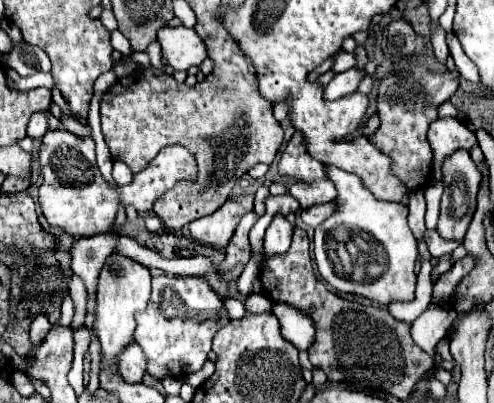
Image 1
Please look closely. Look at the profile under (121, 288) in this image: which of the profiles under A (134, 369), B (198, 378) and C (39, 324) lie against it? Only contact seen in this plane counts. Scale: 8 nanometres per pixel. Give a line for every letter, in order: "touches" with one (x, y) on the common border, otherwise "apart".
A: touches (118, 358)
B: apart
C: apart

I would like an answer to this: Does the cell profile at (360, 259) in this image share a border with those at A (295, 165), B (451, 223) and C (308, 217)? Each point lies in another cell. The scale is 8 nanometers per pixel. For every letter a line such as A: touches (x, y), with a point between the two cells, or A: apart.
A: touches (334, 185)
B: apart
C: touches (328, 216)

